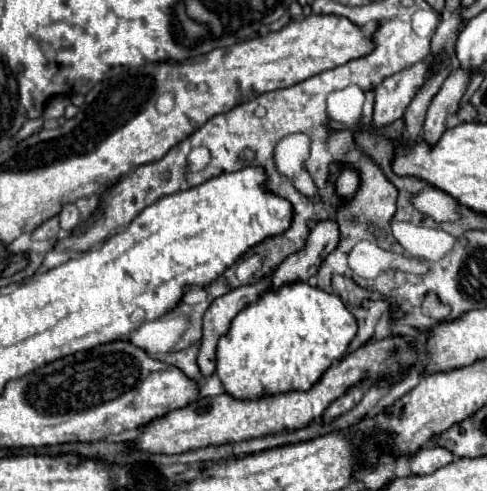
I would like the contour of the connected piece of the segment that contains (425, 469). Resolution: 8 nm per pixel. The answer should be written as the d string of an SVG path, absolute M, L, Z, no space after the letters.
M430 445L418 449L408 459L412 475L430 475L436 469L440 469L452 461L454 461L454 455L450 455L450 451L446 451L442 447L430 447Z

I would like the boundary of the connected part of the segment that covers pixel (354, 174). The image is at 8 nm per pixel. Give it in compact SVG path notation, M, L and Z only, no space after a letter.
M346 165L346 169L342 169L342 173L338 175L336 179L336 193L342 197L342 199L352 199L356 195L360 187L360 175L356 169L352 169L350 165Z

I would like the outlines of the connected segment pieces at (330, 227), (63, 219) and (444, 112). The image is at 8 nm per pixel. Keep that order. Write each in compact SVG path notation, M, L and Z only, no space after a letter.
M334 219L318 221L310 231L304 249L288 255L282 261L282 265L276 269L272 277L272 289L278 289L280 285L292 283L296 279L300 281L310 279L320 269L322 259L336 249L338 237L340 237L340 231Z
M68 203L68 205L60 211L60 227L62 227L66 233L72 233L78 223L80 223L78 207L76 207L74 203Z
M454 69L448 79L444 81L440 93L432 99L428 113L426 113L426 121L424 121L424 131L422 131L422 139L430 145L436 145L438 139L442 137L442 133L448 129L448 123L452 121L452 117L458 111L458 103L466 91L470 83L470 71L464 69Z

